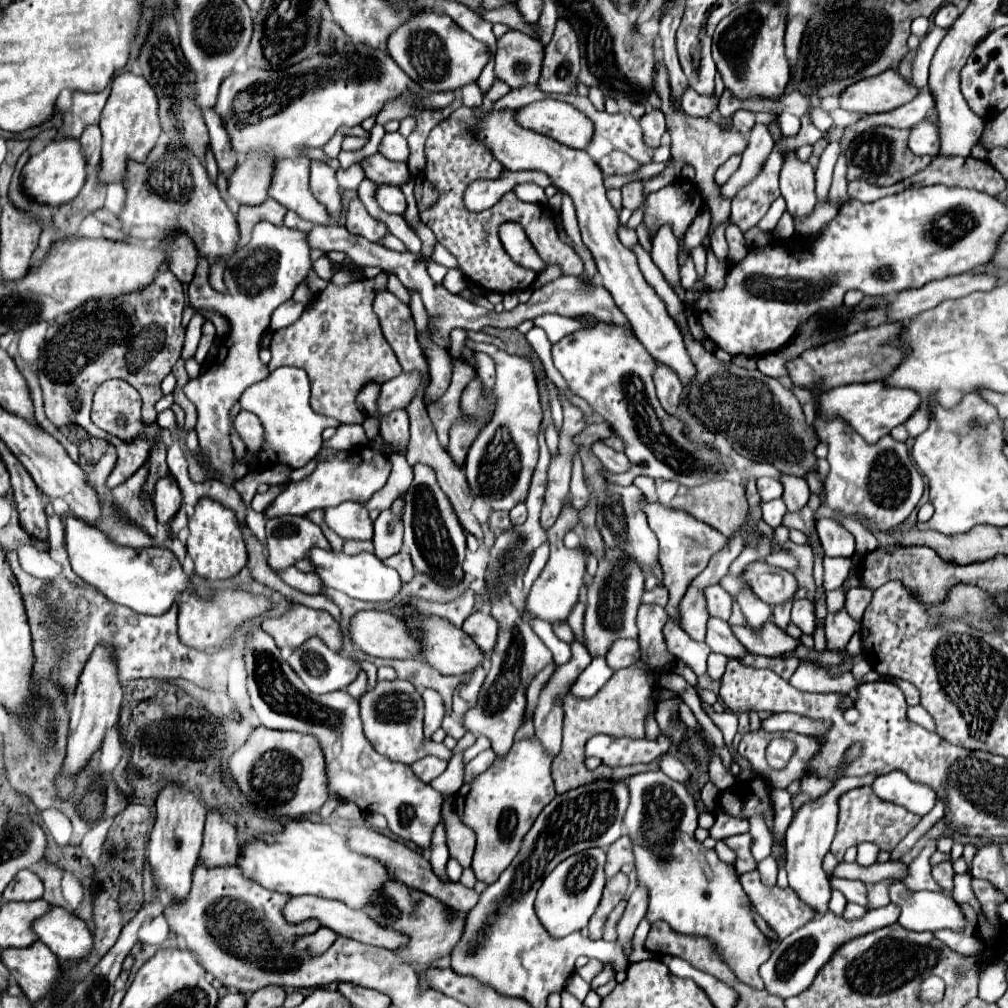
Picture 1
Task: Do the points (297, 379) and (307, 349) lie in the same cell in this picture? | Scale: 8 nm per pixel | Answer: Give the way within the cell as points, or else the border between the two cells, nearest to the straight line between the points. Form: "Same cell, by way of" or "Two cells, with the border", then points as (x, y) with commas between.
Two cells, with the border (270, 372), (284, 366), (304, 369), (310, 381), (311, 409), (319, 415), (335, 418), (342, 424)

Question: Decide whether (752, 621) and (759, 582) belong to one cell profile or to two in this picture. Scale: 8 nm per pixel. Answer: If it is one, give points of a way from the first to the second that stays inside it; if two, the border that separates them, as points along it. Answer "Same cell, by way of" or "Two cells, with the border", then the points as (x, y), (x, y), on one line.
Two cells, with the border (745, 585), (749, 586), (751, 588), (751, 591), (757, 597), (759, 597), (761, 601), (764, 601), (765, 603), (767, 603), (767, 605), (773, 607)

